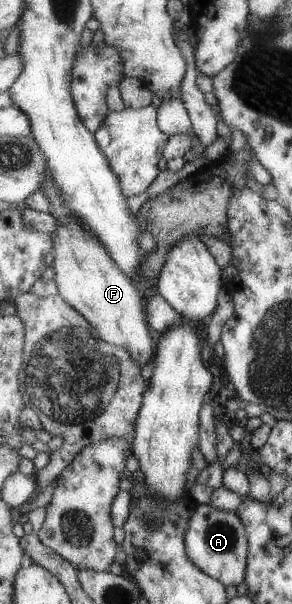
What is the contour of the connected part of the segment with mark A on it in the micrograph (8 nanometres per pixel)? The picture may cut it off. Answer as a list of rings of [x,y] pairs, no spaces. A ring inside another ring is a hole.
[[[210,502],[199,504],[191,516],[185,544],[193,564],[209,576],[220,580],[225,586],[236,587],[246,582],[250,544],[247,527],[236,511],[215,508]]]

